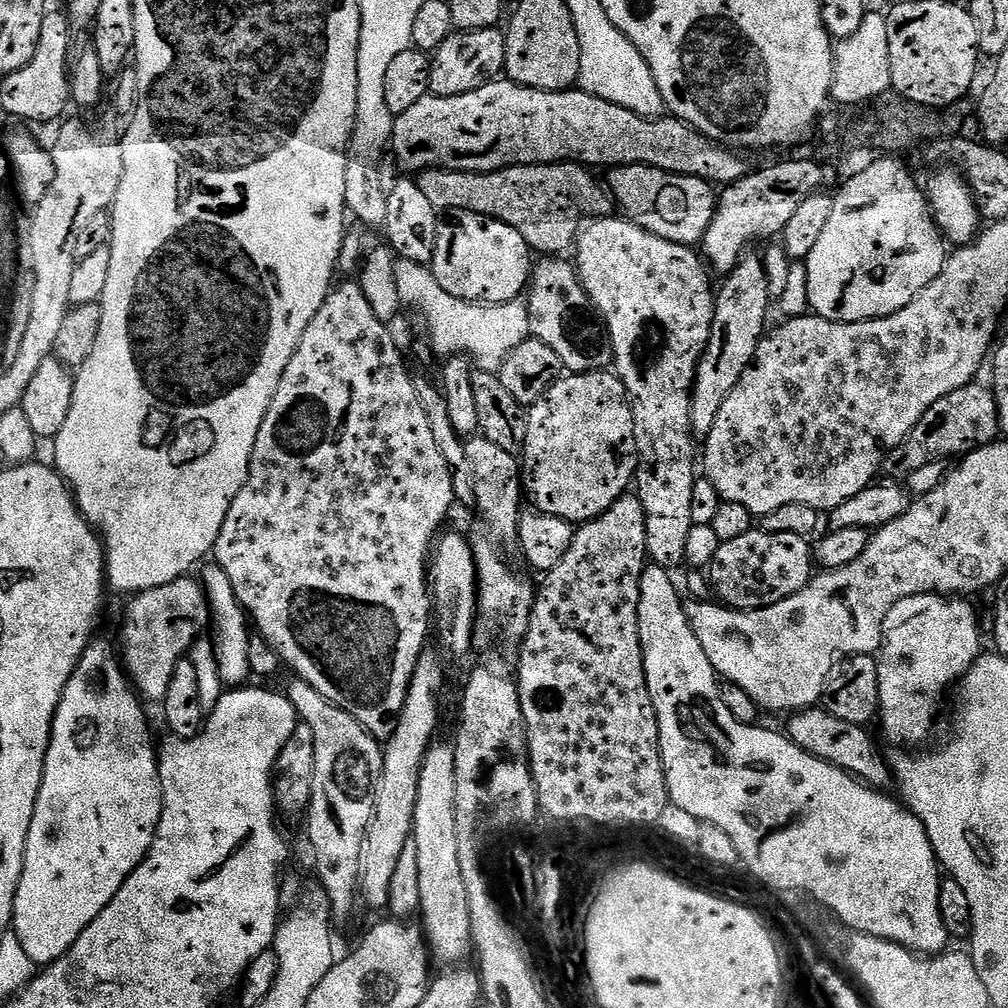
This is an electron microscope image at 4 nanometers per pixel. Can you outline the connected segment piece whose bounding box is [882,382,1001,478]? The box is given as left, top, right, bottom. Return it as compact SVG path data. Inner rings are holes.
M973 382L946 394L946 398L938 398L938 402L918 418L918 426L910 430L904 443L885 456L882 472L888 478L904 478L914 470L922 470L922 466L930 466L930 462L947 461L948 456L963 457L970 446L991 444L1000 435L995 391L988 386L983 388L980 382Z

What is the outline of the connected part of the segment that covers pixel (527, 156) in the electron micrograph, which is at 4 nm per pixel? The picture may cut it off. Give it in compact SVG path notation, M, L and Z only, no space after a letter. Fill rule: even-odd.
M497 78L470 94L462 94L461 96L433 96L431 94L423 96L418 102L414 102L414 106L410 106L410 110L406 110L398 117L395 117L392 125L392 138L390 141L391 151L396 151L396 160L404 168L416 168L415 170L423 170L425 168L449 168L455 172L493 172L499 168L508 168L512 164L559 164L561 162L576 162L593 166L592 164L608 164L607 166L619 166L622 164L645 164L646 166L654 166L658 170L666 170L674 174L682 174L683 176L697 176L708 181L713 186L727 186L738 182L744 176L748 175L750 165L748 165L747 155L741 154L739 151L727 148L725 144L715 144L713 140L708 140L700 132L695 132L689 124L685 124L683 120L675 118L649 118L639 116L636 112L626 110L622 106L618 106L614 102L606 102L602 98L598 98L594 94L583 90L569 90L567 92L543 92L542 90L534 90L527 88L521 84L515 84L513 80L507 78Z

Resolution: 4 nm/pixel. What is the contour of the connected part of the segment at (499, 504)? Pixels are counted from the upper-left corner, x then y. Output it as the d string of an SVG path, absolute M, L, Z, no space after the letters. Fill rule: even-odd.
M477 434L464 440L466 462L470 466L470 474L474 474L474 511L480 515L480 521L473 526L472 532L467 533L468 545L472 547L474 562L476 563L476 627L474 629L474 644L477 649L484 648L488 640L492 644L505 644L512 650L519 649L524 642L524 635L530 622L532 604L536 600L534 584L527 580L520 572L515 572L506 561L500 557L496 548L508 548L520 539L518 526L520 525L520 496L522 500L522 464L513 453L502 450L494 442L490 442L483 434Z

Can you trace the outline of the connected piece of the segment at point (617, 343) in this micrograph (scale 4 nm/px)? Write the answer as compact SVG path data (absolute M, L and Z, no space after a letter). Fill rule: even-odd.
M620 214L601 216L592 218L581 227L574 243L574 267L577 276L580 277L580 285L584 287L584 293L592 299L593 306L600 313L605 328L608 329L608 337L612 343L612 364L614 371L619 376L624 389L628 395L628 402L632 405L632 443L636 453L636 475L634 477L634 492L640 497L642 510L644 511L644 521L646 522L646 550L648 560L657 568L676 570L684 564L686 554L686 537L690 535L693 523L690 518L690 497L694 495L694 482L698 478L698 464L692 461L692 455L697 455L698 448L694 443L692 435L692 423L690 422L690 402L692 401L692 383L696 381L696 367L700 361L700 356L704 352L706 342L710 338L712 329L712 316L716 312L716 301L714 299L714 284L708 281L710 277L709 269L702 259L701 253L695 247L686 244L675 244L666 238L658 238L642 226L638 226L632 220Z

